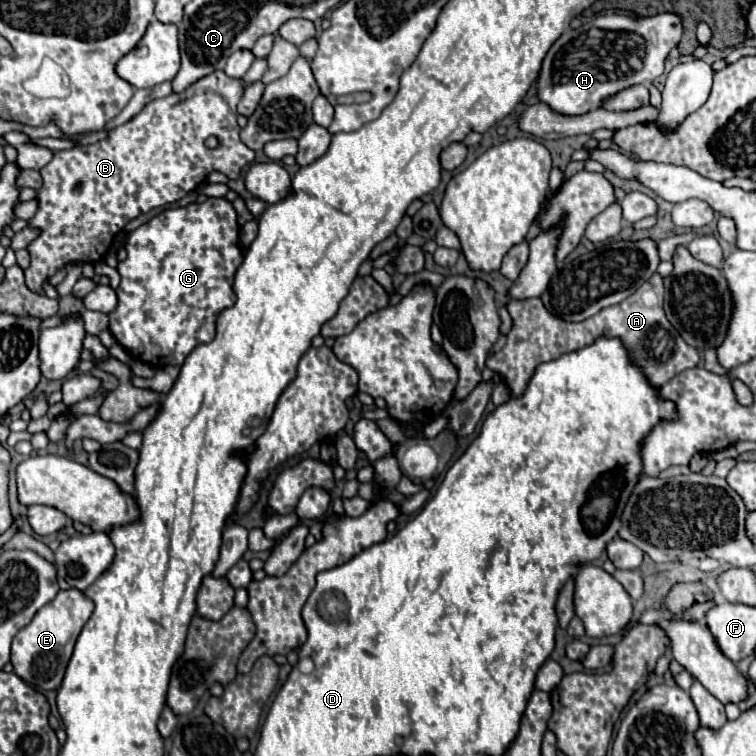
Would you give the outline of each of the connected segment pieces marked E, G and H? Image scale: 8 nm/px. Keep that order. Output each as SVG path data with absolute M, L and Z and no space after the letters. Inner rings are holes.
M59 590L59 594L49 604L45 604L35 614L35 618L13 638L11 664L15 668L15 674L37 690L59 688L67 662L71 660L75 642L79 638L79 630L83 630L87 618L91 618L91 610L95 610L95 604L91 602L91 598L83 598L83 590Z
M209 198L203 204L171 208L151 218L145 226L133 230L125 242L127 258L119 264L121 284L117 288L119 304L109 312L109 330L115 340L131 352L133 358L161 368L167 364L181 366L199 344L207 344L215 336L215 318L235 302L231 282L235 270L243 262L239 248L239 224L231 202L225 198Z
M661 12L655 16L645 16L645 18L627 18L621 14L613 16L599 16L593 22L583 24L577 30L567 30L561 34L561 38L551 46L543 60L543 68L539 74L539 100L549 104L555 112L567 114L567 116L577 116L585 114L589 110L595 110L601 106L601 100L607 96L617 94L623 88L629 88L633 84L643 84L643 82L653 82L663 74L663 64L665 58L669 56L671 48L679 44L683 36L683 24L679 22L677 14L671 12Z

